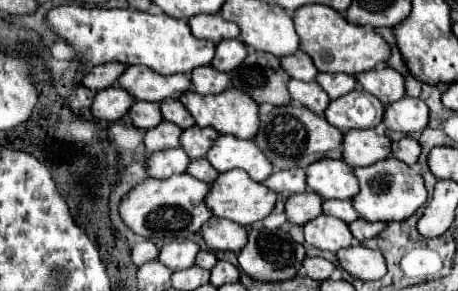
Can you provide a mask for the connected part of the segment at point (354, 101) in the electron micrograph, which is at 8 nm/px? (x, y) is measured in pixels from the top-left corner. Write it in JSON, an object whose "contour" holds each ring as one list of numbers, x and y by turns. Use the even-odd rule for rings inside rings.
{"contour":[[356,89,330,101,324,117,342,129,342,133,350,129,372,129,382,123,384,105,370,93,364,93,364,89]]}

